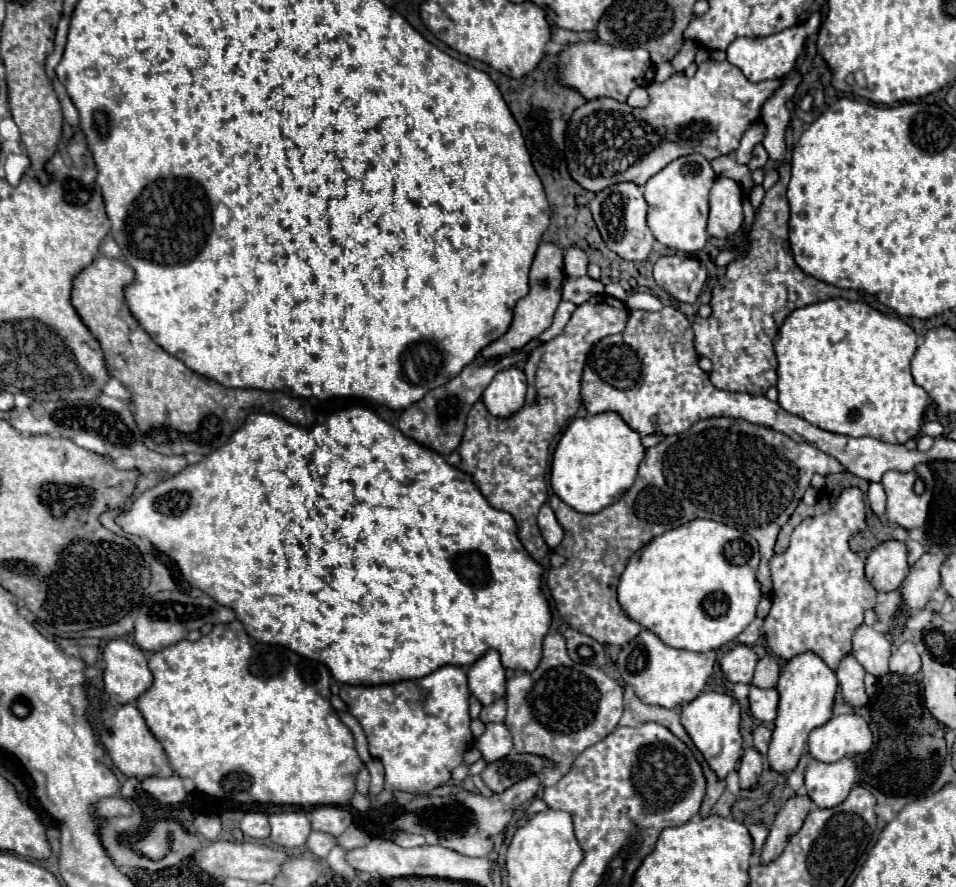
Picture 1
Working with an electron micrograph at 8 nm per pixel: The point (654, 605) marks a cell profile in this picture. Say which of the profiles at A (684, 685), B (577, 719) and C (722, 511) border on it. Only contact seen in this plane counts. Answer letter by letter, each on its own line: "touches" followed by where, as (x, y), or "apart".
A: touches (674, 646)
B: apart
C: touches (675, 528)

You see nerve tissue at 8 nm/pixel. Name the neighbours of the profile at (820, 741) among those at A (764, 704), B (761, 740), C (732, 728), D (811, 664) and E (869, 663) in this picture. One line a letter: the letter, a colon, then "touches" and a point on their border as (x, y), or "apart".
A: apart
B: apart
C: apart
D: touches (812, 730)
E: apart

